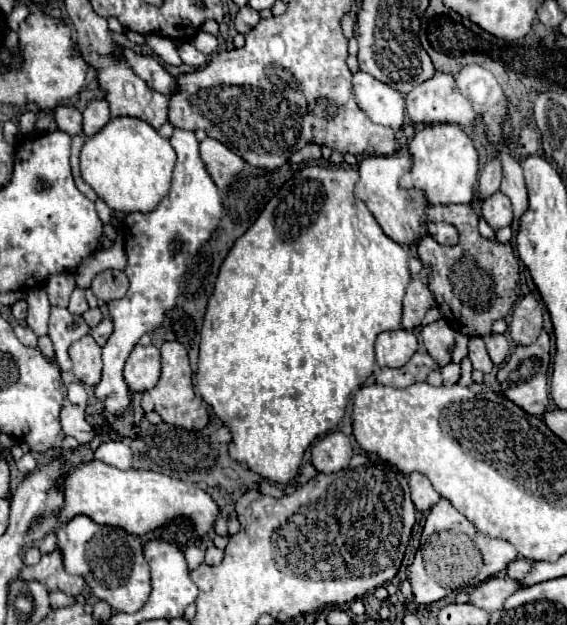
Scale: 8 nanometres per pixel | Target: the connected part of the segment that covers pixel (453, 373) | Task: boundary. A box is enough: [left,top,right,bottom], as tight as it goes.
[441,363,461,387]

